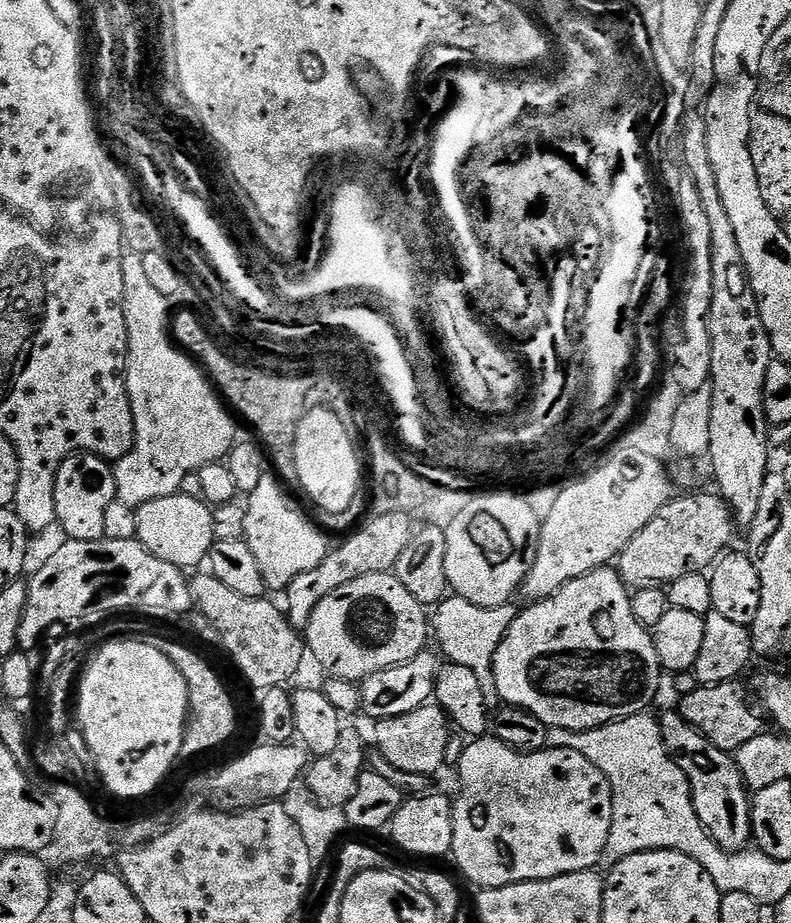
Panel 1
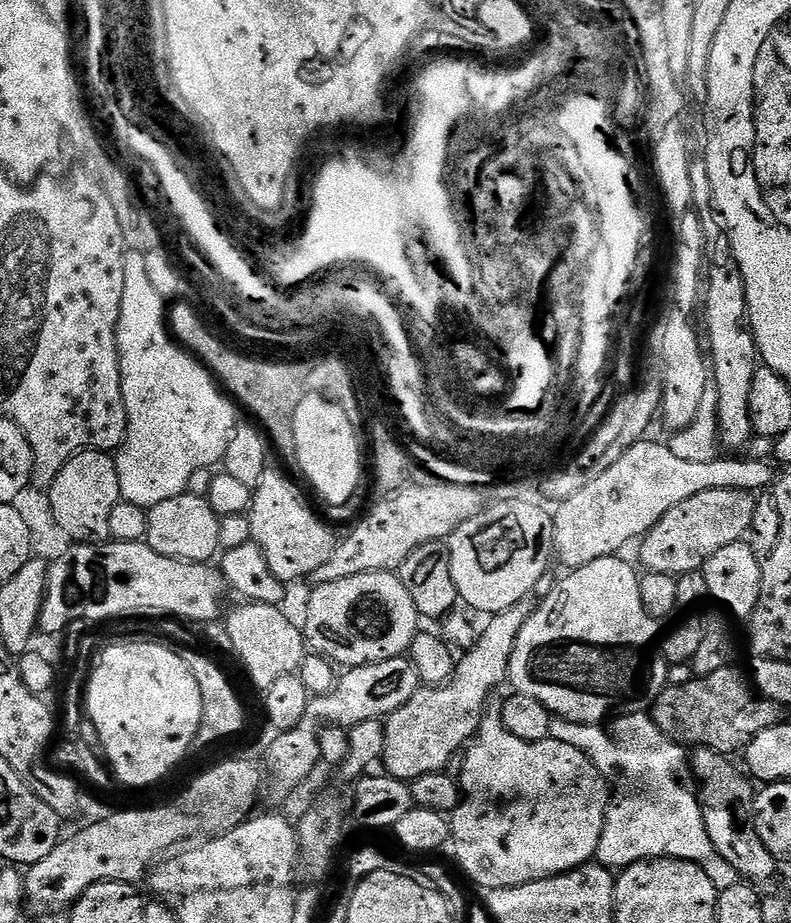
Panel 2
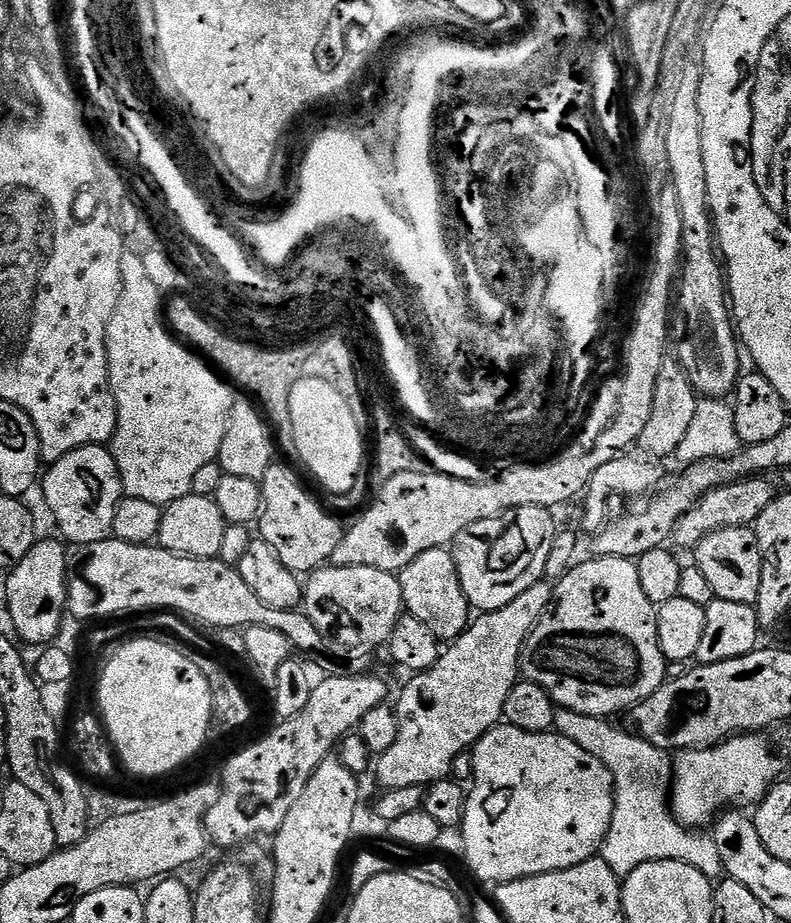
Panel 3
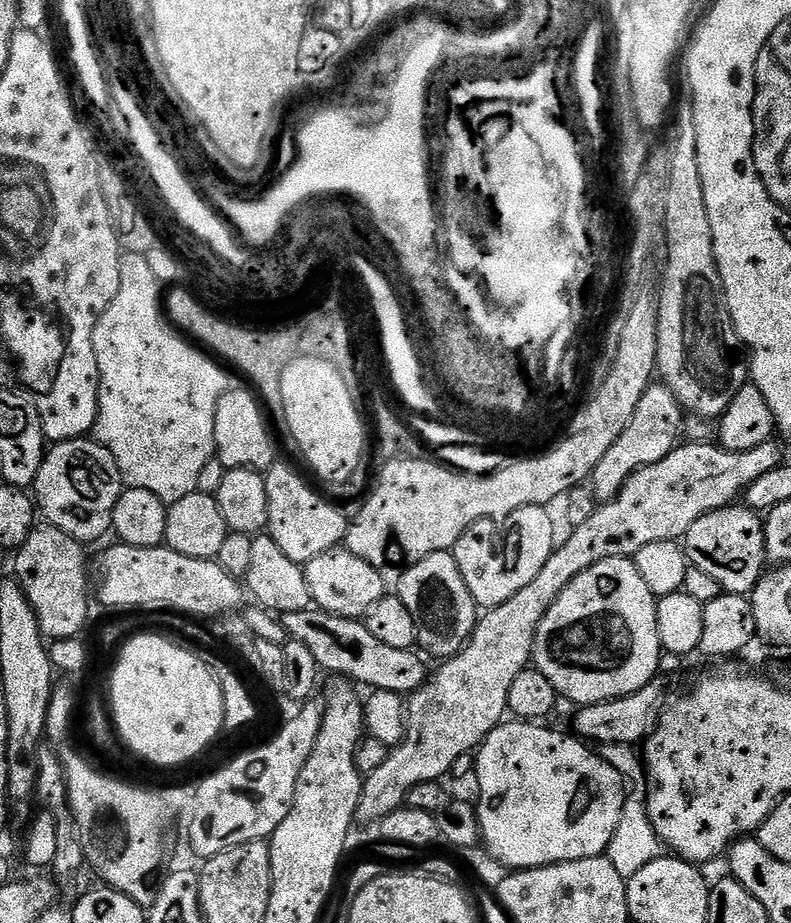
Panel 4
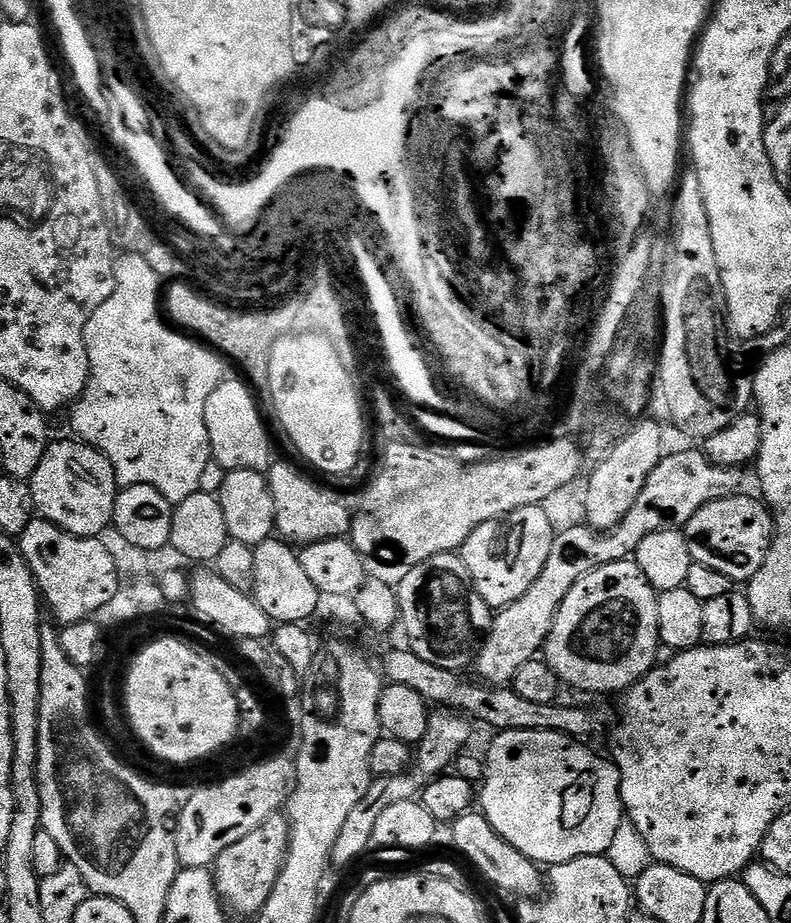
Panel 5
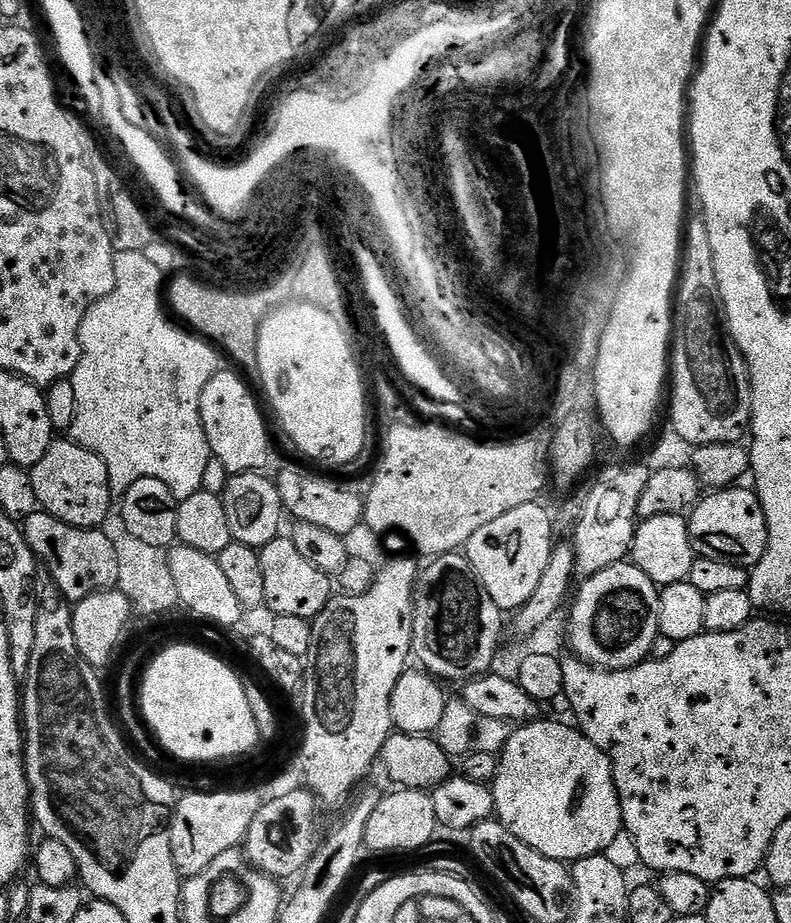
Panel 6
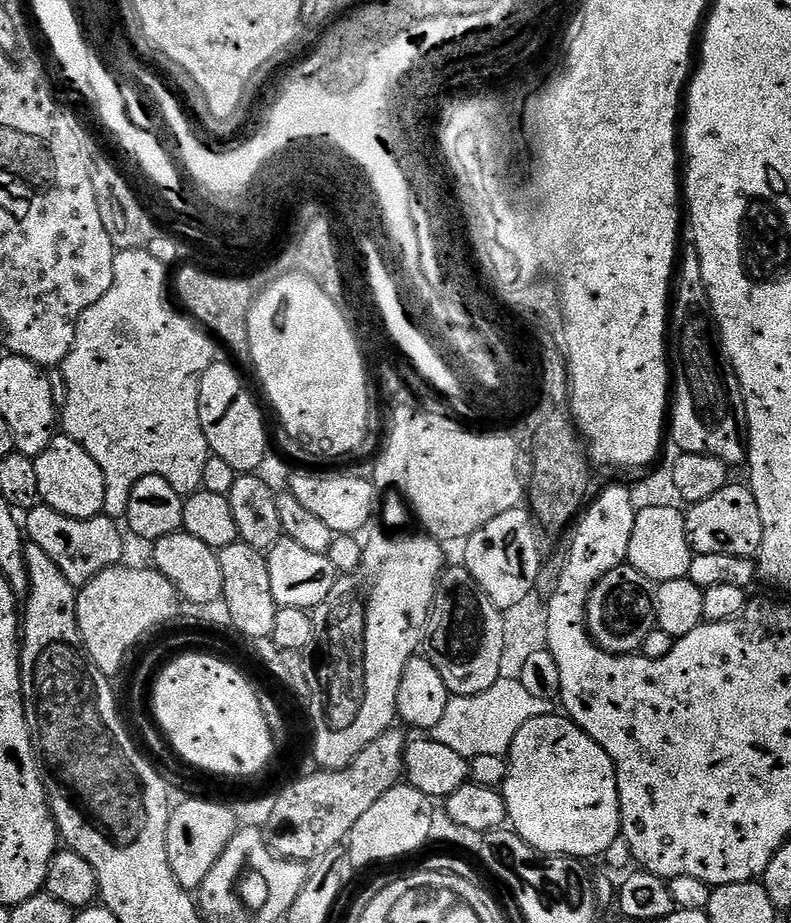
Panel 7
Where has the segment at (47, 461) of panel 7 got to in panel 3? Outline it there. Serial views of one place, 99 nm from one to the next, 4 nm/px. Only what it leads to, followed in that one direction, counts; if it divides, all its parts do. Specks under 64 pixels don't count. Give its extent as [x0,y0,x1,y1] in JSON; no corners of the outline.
[42,444,122,546]

